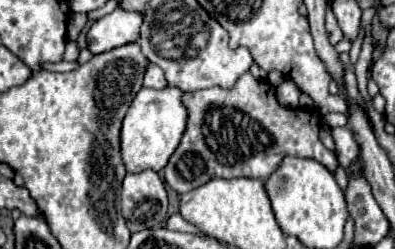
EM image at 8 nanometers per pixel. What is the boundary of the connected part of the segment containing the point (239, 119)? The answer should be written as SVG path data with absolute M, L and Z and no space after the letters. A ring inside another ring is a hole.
M251 72L243 74L239 82L231 90L223 88L205 88L197 92L183 94L183 104L189 110L187 130L181 138L181 144L169 158L165 166L165 184L179 194L191 192L201 184L209 182L211 178L259 178L267 180L281 164L285 156L297 158L311 158L321 162L329 172L335 172L339 162L335 152L327 150L319 140L321 128L321 114L317 110L287 110L275 98L275 88L269 82L259 82L251 76Z

